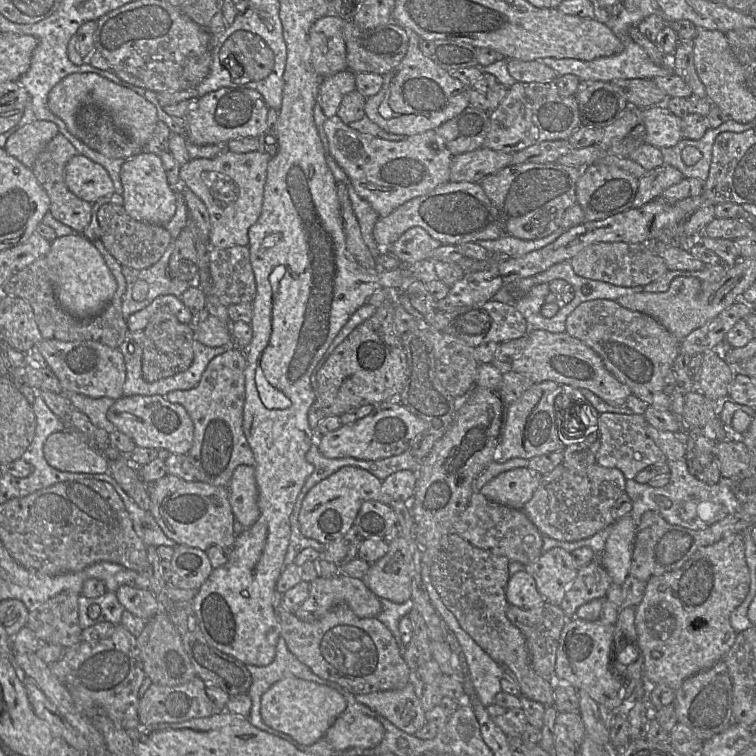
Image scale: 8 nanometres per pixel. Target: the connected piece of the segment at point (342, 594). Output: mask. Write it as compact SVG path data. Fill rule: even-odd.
M340 573L330 578L318 577L309 583L310 591L307 599L294 611L294 614L303 621L315 621L341 603L346 604L359 618L377 618L381 612L380 599L369 590L361 579L351 578Z

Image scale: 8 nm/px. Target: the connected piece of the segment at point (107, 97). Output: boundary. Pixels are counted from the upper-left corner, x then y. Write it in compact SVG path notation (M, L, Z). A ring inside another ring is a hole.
M73 73L58 82L49 92L48 108L79 139L77 112L83 105L94 105L106 113L114 126L131 141L144 148L154 136L159 121L156 107L133 90L95 73Z

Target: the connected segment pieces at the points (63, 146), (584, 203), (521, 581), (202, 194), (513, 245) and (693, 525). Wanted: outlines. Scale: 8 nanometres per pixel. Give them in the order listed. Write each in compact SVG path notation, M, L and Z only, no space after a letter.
M58 133L39 153L34 167L34 175L50 199L49 212L59 222L69 226L76 233L82 233L92 219L92 204L74 195L65 183L64 171L69 160L79 154L63 134Z
M592 164L582 169L576 183L576 203L584 212L585 222L602 220L632 207L639 179L630 172L613 165Z
M525 571L510 576L506 587L506 599L510 605L526 610L546 602L539 593L534 578Z
M225 148L214 158L194 158L179 170L181 183L206 205L210 215L211 247L247 246L248 230L259 218L271 156L260 151L234 153Z
M559 229L544 238L535 240L522 240L513 236L504 235L496 240L483 240L477 243L494 255L522 257L529 252L541 249L554 242L562 232L563 230Z
M684 459L667 463L670 469L669 482L664 487L652 487L649 484L637 483L635 480L626 481L625 493L633 505L629 515L637 527L645 512L654 511L669 524L691 530L703 530L740 508L741 502L731 491L728 480L721 479L718 483L709 485L691 475Z

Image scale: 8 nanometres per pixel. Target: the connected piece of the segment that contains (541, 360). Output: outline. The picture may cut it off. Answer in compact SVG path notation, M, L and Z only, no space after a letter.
M535 330L526 336L526 345L521 354L511 363L512 370L531 379L534 383L553 381L562 386L588 389L614 407L625 406L632 394L604 366L602 359L590 347L571 337L567 332L551 333Z

